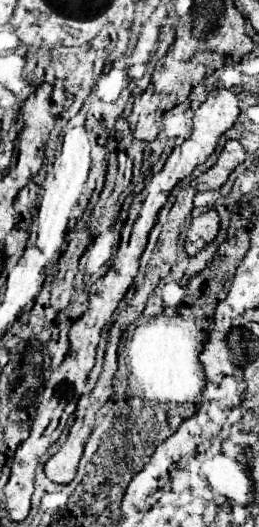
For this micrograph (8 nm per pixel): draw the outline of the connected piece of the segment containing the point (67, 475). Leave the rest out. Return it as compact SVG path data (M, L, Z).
M82 424L82 432L74 436L70 434L62 444L62 448L44 464L44 472L52 482L58 482L58 484L72 482L90 430L92 430L92 424Z

